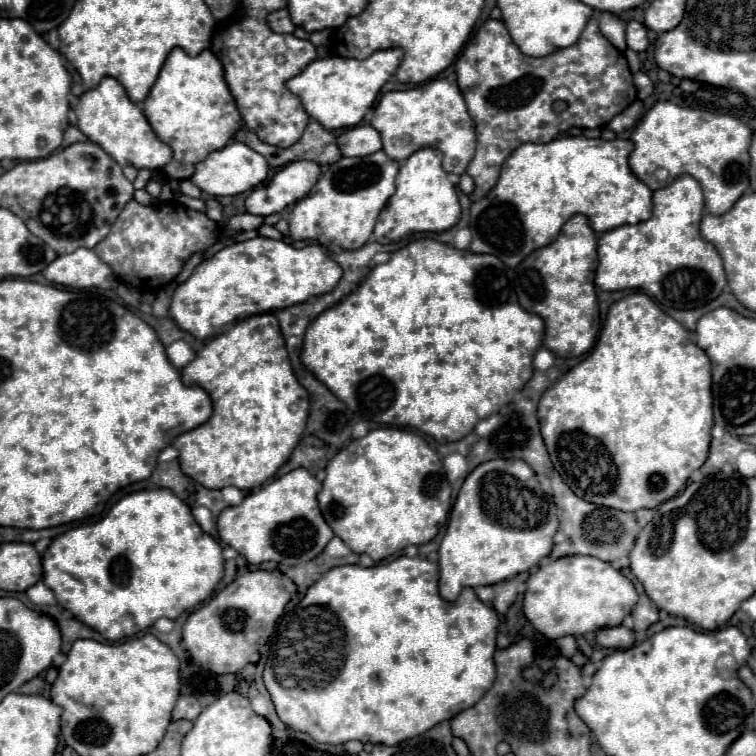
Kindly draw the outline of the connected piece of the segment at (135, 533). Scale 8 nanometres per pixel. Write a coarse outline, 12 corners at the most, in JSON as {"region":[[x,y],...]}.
{"region":[[170,489],[122,497],[42,555],[108,641],[206,601],[222,547]]}

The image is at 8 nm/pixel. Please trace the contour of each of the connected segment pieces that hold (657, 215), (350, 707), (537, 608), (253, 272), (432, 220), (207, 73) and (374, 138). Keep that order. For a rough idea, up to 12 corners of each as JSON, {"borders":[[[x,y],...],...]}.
{"borders":[[[700,183],[600,235],[594,283],[704,307],[726,287]],[[422,557],[326,571],[264,685],[396,745],[492,687],[498,615]],[[588,555],[528,577],[524,615],[548,639],[616,627],[638,593]],[[254,237],[176,287],[196,339],[338,285],[320,245]],[[438,149],[412,153],[374,239],[440,233],[460,219]],[[172,49],[142,109],[168,179],[226,147],[242,115],[208,49]],[[356,125],[338,137],[344,157],[382,149],[372,125]]]}

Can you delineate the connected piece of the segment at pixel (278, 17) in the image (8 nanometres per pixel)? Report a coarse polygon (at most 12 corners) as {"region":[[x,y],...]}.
{"region":[[286,9],[270,13],[268,23],[276,33],[296,29]]}

